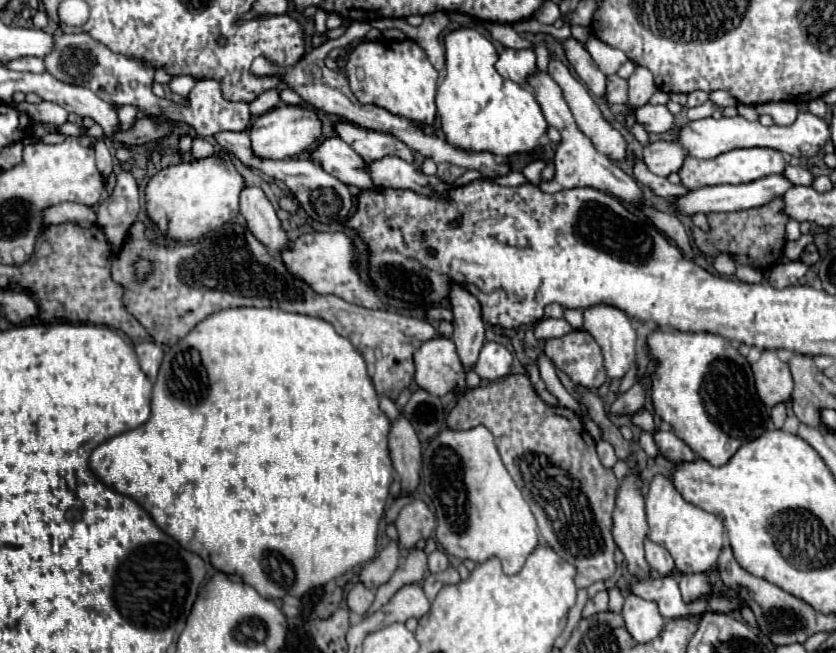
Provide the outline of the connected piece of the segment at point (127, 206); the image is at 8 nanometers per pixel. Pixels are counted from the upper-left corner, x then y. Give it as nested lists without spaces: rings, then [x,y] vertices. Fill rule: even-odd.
[[[114,166],[113,173],[117,174],[117,186],[113,194],[97,206],[97,224],[103,226],[113,252],[117,254],[127,230],[137,218],[139,212],[139,192],[137,192],[137,182],[131,172],[123,172],[121,166]]]

